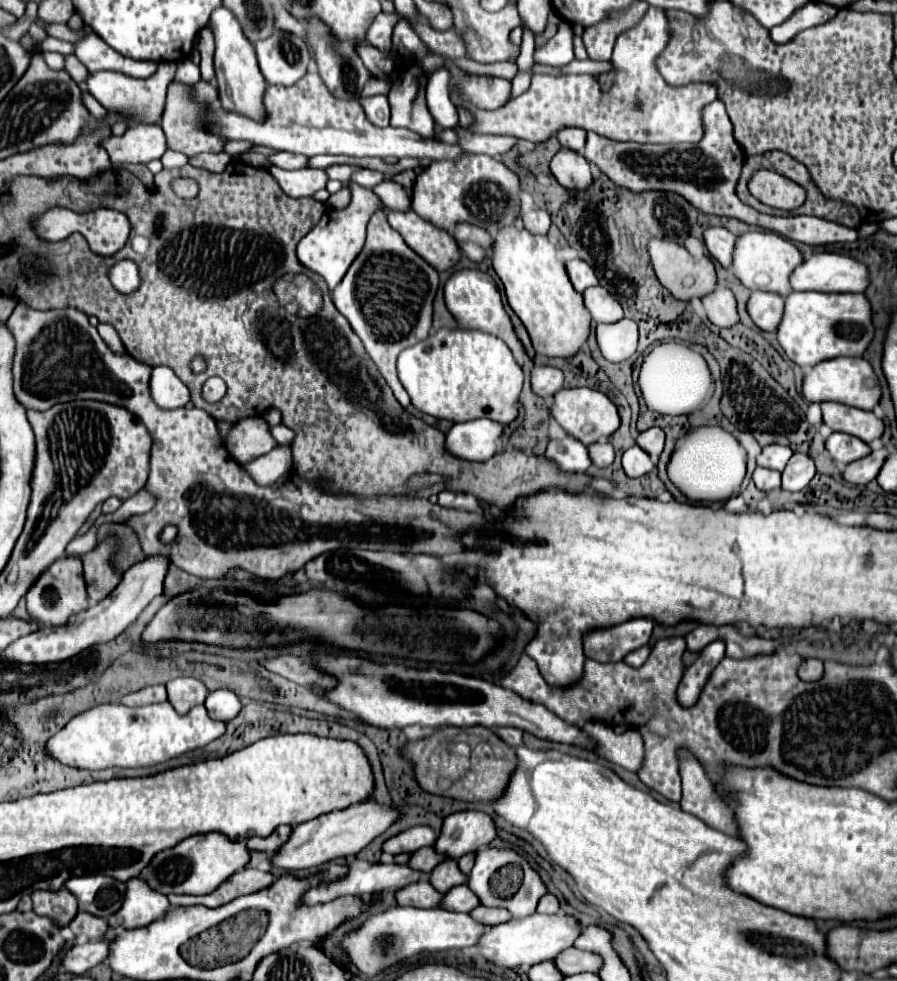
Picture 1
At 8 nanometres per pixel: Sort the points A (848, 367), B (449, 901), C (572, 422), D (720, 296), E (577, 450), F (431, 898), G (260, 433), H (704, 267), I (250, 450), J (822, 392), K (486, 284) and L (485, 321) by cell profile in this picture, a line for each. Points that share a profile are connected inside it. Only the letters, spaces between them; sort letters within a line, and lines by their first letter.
A J
B
C
D
E
F
G I
H
K L

